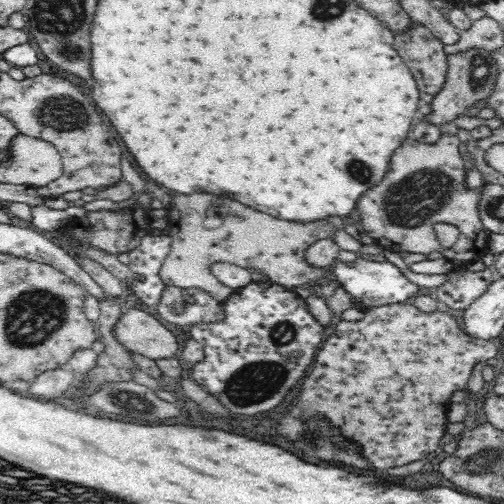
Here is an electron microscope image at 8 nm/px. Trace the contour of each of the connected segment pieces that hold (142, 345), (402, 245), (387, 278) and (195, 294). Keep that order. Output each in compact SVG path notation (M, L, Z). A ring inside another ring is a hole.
M144 310L126 312L116 326L116 338L122 346L152 360L172 360L180 352L178 338Z
M444 136L438 144L420 144L406 140L394 154L388 164L388 170L380 184L370 188L356 202L356 212L362 222L362 232L378 242L384 250L390 252L442 252L446 260L466 266L474 260L486 256L486 238L488 232L480 224L476 212L478 190L464 190L466 172L464 162L458 152L458 136ZM436 224L452 224L460 230L460 238L452 248L444 248L436 234Z
M358 258L354 262L334 262L332 276L358 300L358 308L362 312L368 312L376 306L390 306L394 302L408 302L412 294L420 292L420 286L406 280L402 272L390 262L376 262L366 258Z
M168 286L156 312L168 322L188 328L192 328L192 324L214 326L226 320L226 304L198 286Z

